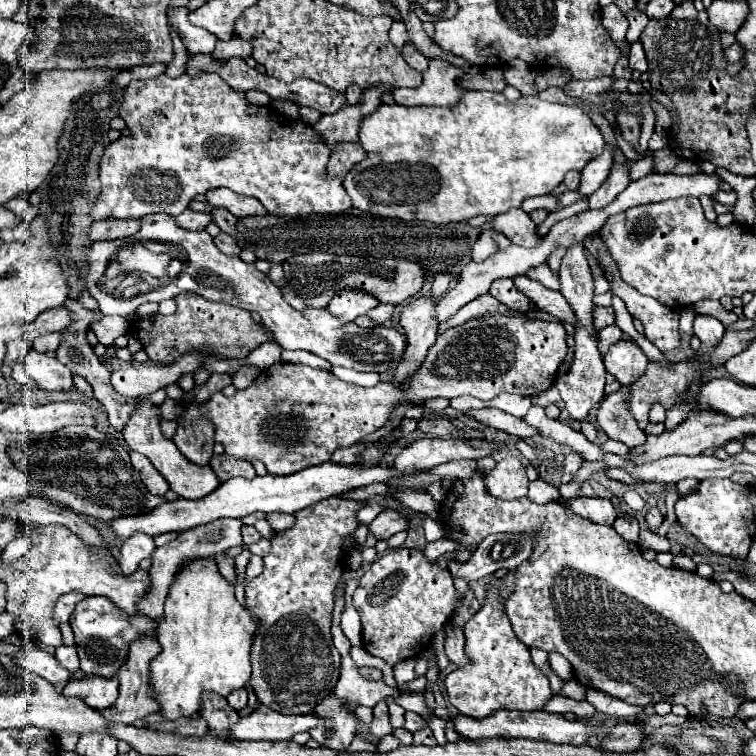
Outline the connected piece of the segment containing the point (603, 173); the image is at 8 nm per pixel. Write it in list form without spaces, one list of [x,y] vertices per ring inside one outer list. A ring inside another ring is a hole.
[[[606,145],[604,155],[598,155],[596,159],[592,159],[592,163],[586,163],[586,167],[582,171],[578,193],[584,197],[592,195],[606,181],[612,161],[614,161],[614,149],[612,149],[612,145]]]

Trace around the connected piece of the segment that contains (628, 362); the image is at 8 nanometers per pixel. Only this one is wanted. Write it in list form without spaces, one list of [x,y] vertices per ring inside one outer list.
[[[618,341],[604,355],[604,365],[610,375],[614,375],[622,385],[632,385],[646,371],[648,357],[634,341]]]

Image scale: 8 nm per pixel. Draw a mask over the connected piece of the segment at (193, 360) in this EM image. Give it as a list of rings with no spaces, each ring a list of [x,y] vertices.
[[[190,353],[190,355],[182,355],[174,365],[130,365],[124,369],[118,369],[112,373],[112,385],[118,393],[126,395],[126,397],[146,397],[170,383],[176,383],[180,375],[196,371],[198,367],[202,367],[200,359],[204,359],[208,355],[200,355],[200,353]]]

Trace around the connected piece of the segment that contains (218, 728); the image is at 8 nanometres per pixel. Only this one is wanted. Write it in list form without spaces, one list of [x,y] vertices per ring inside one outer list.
[[[204,693],[204,699],[200,701],[200,715],[206,719],[210,727],[210,735],[216,735],[220,739],[226,739],[226,729],[240,719],[240,715],[228,707],[228,701],[220,695],[208,695]]]

